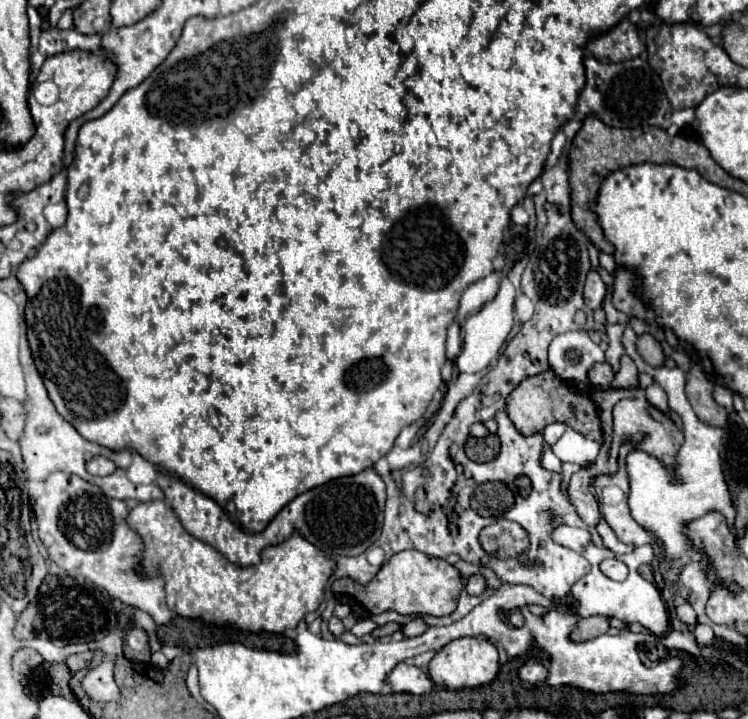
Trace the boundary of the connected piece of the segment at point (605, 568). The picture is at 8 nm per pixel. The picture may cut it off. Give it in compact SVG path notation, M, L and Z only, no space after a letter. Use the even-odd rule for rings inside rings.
M616 558L604 560L604 562L600 564L600 568L602 568L602 572L604 572L606 576L610 576L610 578L614 578L614 580L626 580L626 576L628 576L626 564L620 562L620 560L616 560Z

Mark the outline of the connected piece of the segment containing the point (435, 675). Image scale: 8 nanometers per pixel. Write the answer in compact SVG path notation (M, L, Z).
M458 638L446 644L436 656L430 660L428 674L436 686L446 690L462 690L462 688L480 688L496 678L498 672L498 650L486 638Z

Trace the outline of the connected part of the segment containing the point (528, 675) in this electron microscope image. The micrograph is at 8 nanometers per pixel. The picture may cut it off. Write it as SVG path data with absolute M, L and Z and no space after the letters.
M528 662L520 668L520 680L522 682L528 682L528 684L542 684L546 682L548 678L548 670L542 666L542 664L534 664L534 662Z

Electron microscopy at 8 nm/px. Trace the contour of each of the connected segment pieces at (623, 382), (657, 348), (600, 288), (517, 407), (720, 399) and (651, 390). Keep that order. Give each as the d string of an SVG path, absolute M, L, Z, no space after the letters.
M622 360L620 370L612 382L614 388L636 388L638 386L638 370L632 360Z
M642 334L638 338L638 352L640 356L654 368L660 368L664 366L664 352L662 352L662 346L650 336L650 334Z
M592 270L588 274L588 280L586 280L586 286L584 286L584 302L596 310L596 308L602 308L602 302L606 298L606 286L600 278L600 274L596 270Z
M554 370L542 372L534 378L526 378L524 382L520 382L518 388L510 394L510 398L506 398L506 414L510 416L518 432L522 432L524 436L542 432L552 422L564 422L572 426L574 430L578 430L580 434L584 434L586 438L602 442L602 426L600 426L598 408L596 408L596 420L594 420L594 402L588 396L570 390L568 384L562 378L558 378L558 374L554 374Z
M716 386L716 388L714 388L714 400L716 400L720 406L732 410L732 392L730 392L728 388Z
M650 384L650 386L646 388L646 398L648 398L648 402L650 402L654 408L658 408L660 412L668 412L666 392L664 392L658 384Z

